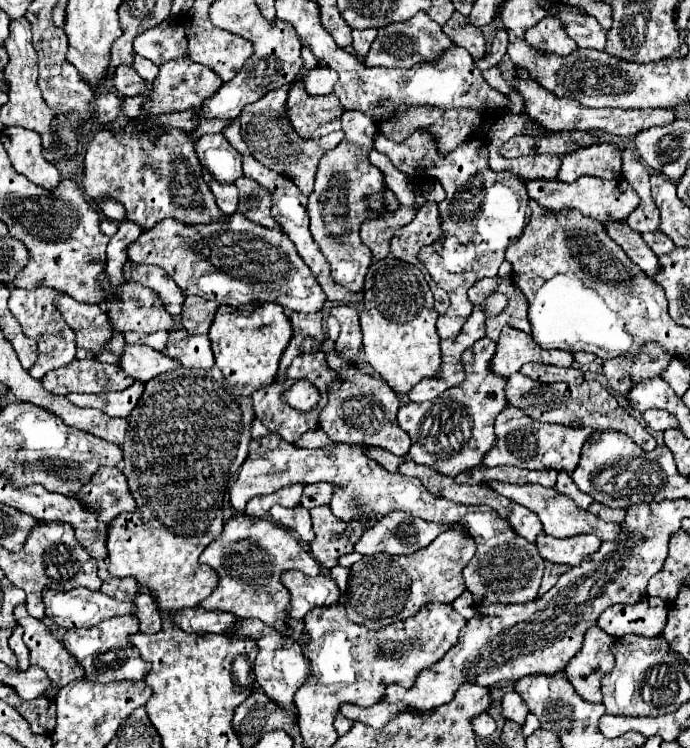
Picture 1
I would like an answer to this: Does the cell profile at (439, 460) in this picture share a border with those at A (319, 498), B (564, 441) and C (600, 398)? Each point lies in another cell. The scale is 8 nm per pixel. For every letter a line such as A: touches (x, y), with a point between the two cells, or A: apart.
A: apart
B: touches (494, 433)
C: touches (504, 392)

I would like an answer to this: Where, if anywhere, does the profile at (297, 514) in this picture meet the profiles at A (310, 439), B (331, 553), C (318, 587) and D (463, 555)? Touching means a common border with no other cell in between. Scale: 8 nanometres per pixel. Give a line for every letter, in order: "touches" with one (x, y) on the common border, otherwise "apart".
A: apart
B: touches (312, 527)
C: apart
D: apart

